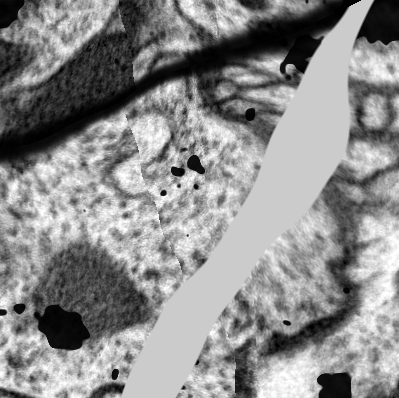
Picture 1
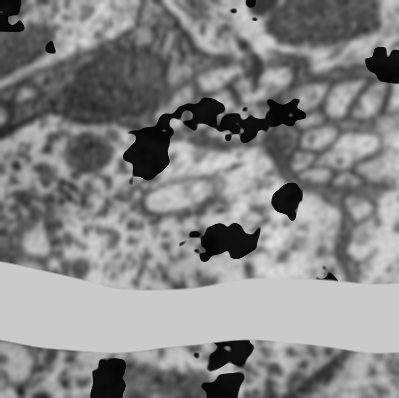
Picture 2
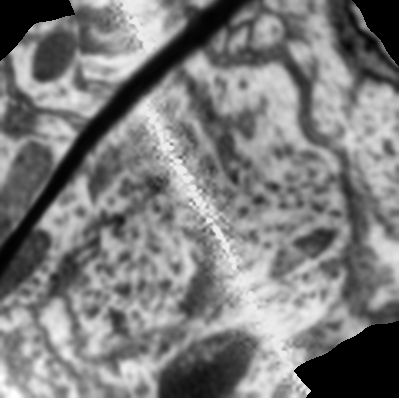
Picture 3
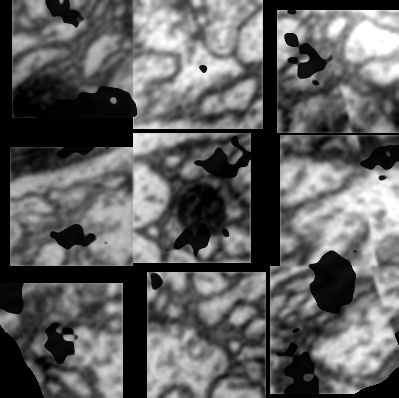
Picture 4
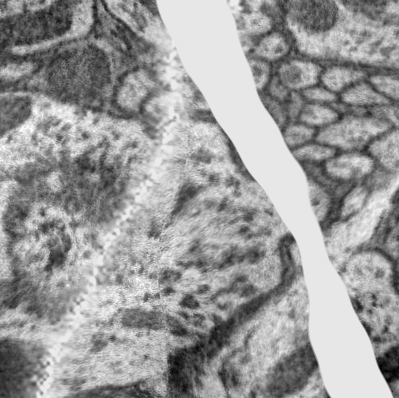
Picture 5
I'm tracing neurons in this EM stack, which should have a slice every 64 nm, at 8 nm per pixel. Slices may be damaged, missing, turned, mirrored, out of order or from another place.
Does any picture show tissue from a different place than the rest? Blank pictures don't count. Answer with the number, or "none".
4

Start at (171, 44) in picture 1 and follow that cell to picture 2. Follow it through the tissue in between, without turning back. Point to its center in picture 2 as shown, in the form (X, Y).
(214, 80)

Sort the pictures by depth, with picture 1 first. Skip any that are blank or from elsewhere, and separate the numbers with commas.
1, 2, 5, 3

